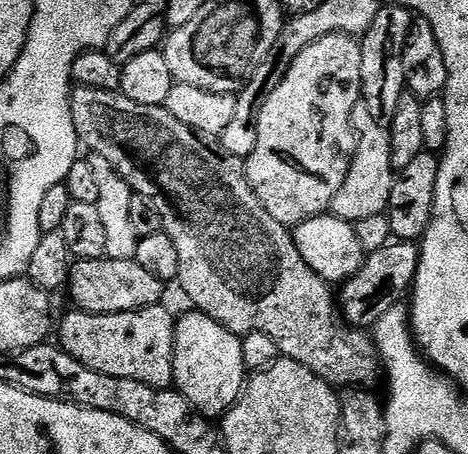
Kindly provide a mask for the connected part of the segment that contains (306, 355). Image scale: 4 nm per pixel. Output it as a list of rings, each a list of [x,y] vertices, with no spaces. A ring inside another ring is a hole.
[[[73,87],[72,117],[79,143],[83,147],[85,144],[91,155],[106,158],[106,162],[110,162],[110,166],[114,166],[114,170],[118,170],[118,174],[131,186],[135,195],[150,198],[150,203],[158,209],[158,214],[162,217],[163,232],[178,249],[178,270],[180,271],[178,284],[184,287],[185,294],[192,299],[191,307],[195,311],[204,312],[210,318],[214,318],[214,322],[226,326],[226,330],[230,330],[241,338],[255,332],[270,334],[270,338],[274,338],[274,342],[278,342],[278,350],[283,359],[293,360],[306,366],[306,370],[318,374],[318,378],[322,378],[333,386],[341,386],[340,384],[344,384],[343,386],[372,386],[379,376],[381,379],[380,351],[376,348],[375,339],[367,331],[344,323],[338,311],[338,300],[334,295],[333,285],[329,284],[327,280],[323,280],[318,274],[314,274],[314,270],[310,270],[310,266],[306,266],[306,258],[302,258],[302,254],[298,254],[298,246],[294,246],[289,225],[278,222],[278,218],[270,218],[266,206],[262,206],[262,202],[256,196],[256,191],[250,186],[246,164],[241,157],[231,156],[229,152],[221,150],[200,133],[190,130],[190,126],[182,126],[182,122],[178,122],[178,118],[174,118],[174,114],[167,112],[164,107],[142,106],[138,102],[130,102],[130,98],[126,98],[124,93],[119,90],[111,92],[110,90]]]

